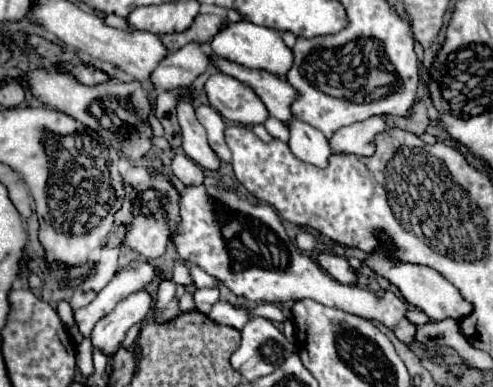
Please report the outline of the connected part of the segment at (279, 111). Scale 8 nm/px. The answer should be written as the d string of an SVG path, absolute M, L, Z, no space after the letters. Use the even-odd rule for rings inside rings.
M215 57L213 63L219 67L221 73L231 75L231 77L239 79L241 83L249 85L261 97L261 101L269 109L271 117L279 119L283 125L289 127L289 121L295 119L291 113L291 105L293 105L293 101L297 101L297 89L293 89L293 85L289 85L283 77L275 77L267 71L247 69L239 63L233 63L227 59Z

